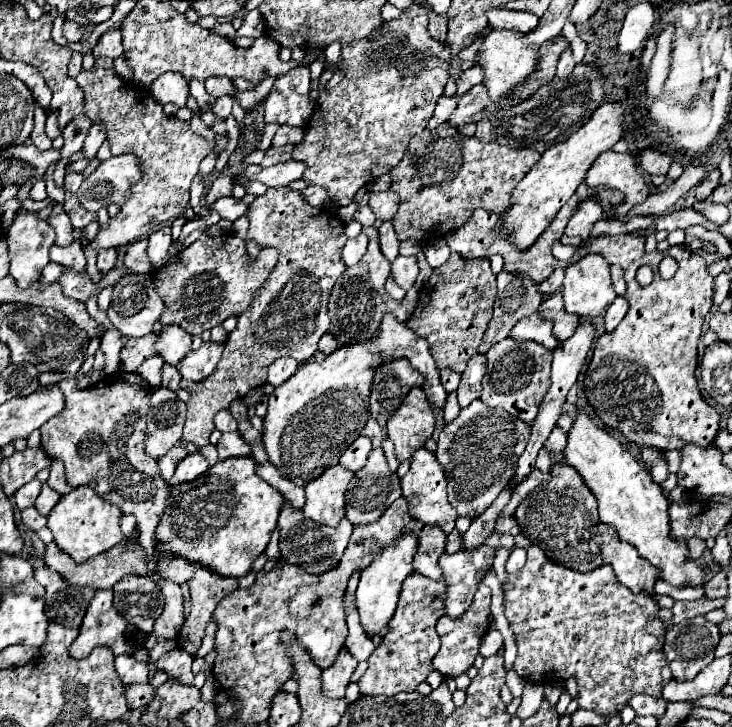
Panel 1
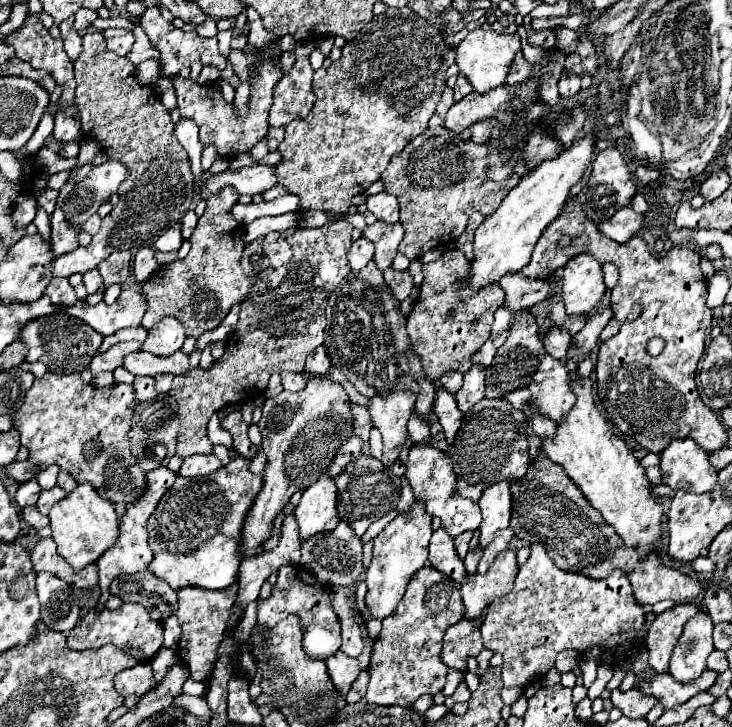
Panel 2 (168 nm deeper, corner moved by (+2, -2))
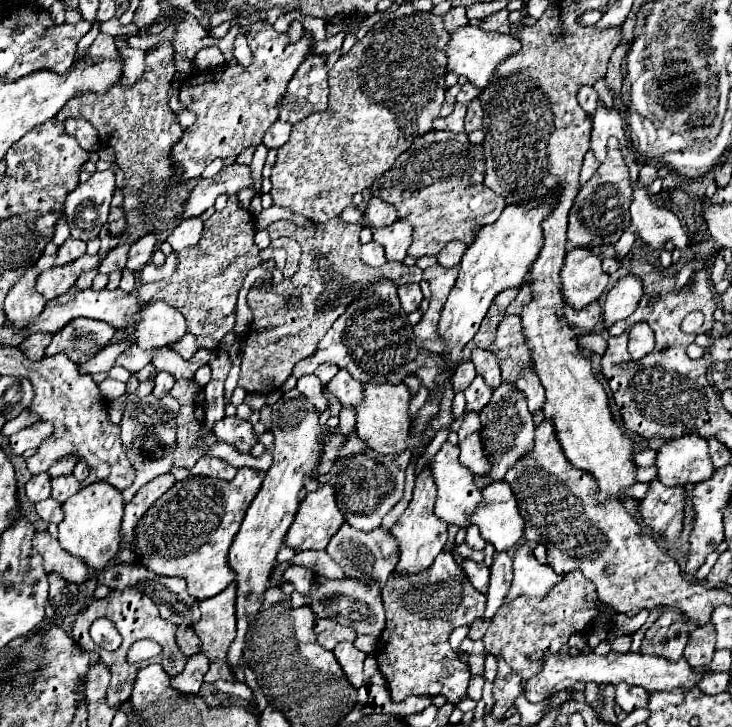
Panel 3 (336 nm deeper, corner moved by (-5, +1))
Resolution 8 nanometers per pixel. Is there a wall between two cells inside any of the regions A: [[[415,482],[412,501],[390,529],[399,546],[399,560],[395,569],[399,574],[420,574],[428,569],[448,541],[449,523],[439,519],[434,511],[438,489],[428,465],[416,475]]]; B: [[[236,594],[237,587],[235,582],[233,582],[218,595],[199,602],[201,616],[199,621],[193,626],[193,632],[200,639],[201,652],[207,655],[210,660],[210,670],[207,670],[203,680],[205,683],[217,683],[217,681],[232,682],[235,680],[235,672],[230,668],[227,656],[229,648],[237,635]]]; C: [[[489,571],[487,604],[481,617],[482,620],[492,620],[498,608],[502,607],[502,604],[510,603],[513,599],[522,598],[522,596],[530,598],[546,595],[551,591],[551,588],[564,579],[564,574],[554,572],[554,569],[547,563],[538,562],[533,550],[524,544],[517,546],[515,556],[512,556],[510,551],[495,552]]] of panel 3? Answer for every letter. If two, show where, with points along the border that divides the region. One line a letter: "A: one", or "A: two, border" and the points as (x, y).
A: one
B: one
C: two, border (513, 556), (512, 579), (509, 589), (502, 599), (503, 603)

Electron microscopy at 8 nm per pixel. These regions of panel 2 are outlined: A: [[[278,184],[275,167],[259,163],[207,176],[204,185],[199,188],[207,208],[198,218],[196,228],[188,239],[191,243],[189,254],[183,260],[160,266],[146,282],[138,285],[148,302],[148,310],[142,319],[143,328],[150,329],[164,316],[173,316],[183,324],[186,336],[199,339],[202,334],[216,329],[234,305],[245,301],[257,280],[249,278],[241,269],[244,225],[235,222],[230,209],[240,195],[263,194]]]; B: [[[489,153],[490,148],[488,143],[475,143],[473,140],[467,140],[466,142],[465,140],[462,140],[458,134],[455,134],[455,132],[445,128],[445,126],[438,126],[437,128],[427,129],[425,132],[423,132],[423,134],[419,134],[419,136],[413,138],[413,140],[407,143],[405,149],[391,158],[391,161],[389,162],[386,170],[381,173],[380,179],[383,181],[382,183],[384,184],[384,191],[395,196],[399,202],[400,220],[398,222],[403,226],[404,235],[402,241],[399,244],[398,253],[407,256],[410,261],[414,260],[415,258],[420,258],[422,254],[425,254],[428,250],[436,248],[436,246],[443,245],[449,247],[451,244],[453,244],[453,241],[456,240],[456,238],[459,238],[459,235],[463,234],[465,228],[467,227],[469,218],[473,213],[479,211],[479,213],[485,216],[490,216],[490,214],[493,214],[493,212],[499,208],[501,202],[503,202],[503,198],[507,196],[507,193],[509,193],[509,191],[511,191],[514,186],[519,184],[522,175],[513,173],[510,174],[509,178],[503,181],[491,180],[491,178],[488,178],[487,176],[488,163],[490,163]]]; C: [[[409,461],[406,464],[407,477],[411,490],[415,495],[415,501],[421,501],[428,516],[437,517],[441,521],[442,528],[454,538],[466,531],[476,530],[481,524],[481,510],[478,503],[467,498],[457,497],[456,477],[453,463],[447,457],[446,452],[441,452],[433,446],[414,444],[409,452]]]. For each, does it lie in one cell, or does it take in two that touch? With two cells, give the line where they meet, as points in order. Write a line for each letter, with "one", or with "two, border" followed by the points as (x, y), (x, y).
A: two, border (239, 195), (230, 186), (224, 186), (205, 199)
B: one
C: one

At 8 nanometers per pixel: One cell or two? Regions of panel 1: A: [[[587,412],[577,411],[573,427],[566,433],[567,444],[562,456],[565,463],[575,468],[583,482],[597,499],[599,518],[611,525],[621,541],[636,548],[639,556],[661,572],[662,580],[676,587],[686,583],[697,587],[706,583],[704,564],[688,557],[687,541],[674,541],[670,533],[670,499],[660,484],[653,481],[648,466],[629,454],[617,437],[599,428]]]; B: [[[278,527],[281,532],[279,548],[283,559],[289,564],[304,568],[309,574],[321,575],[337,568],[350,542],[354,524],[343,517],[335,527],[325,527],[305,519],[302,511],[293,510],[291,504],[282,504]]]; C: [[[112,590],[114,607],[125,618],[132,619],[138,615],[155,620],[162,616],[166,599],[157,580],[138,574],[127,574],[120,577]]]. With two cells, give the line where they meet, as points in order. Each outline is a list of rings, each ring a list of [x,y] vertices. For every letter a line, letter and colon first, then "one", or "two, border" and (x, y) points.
A: one
B: one
C: one

